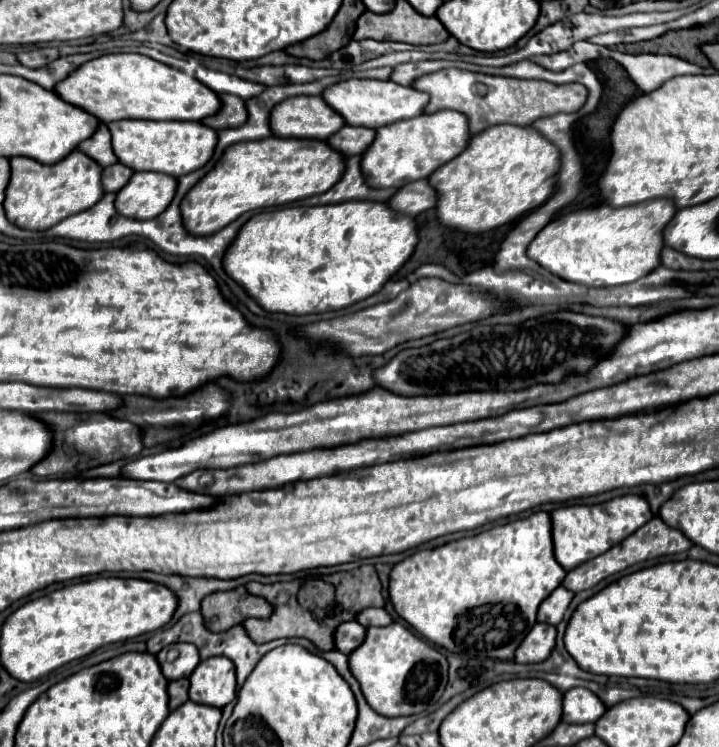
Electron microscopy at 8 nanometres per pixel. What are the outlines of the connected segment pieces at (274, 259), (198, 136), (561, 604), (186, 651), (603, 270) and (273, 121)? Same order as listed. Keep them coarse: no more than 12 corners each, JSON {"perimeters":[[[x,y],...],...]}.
{"perimeters":[[[383,202],[251,216],[225,272],[267,312],[379,292],[417,230]],[[109,122],[131,170],[185,176],[213,154],[201,122]],[[565,586],[539,606],[537,620],[557,626],[573,600]],[[177,642],[175,662],[167,662],[169,648],[157,654],[161,670],[169,680],[189,678],[201,662],[193,644]],[[667,198],[551,220],[527,256],[585,286],[659,266]],[[321,96],[285,98],[279,138],[327,140],[343,118]]]}

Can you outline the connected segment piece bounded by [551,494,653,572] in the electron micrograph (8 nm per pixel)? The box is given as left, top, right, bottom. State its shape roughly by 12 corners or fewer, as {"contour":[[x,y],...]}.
{"contour":[[641,496],[551,514],[569,572],[653,518]]}

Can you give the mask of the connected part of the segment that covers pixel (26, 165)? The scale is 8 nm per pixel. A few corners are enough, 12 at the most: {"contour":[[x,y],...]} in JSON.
{"contour":[[83,152],[11,158],[5,216],[47,230],[105,192]]}

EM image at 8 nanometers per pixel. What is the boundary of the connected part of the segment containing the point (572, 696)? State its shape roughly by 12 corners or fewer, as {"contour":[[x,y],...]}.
{"contour":[[587,688],[563,694],[563,722],[597,722],[607,708]]}

